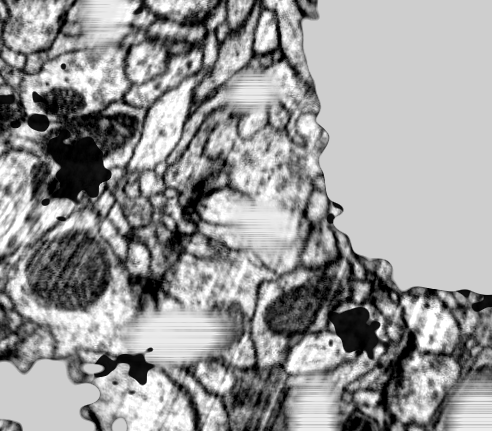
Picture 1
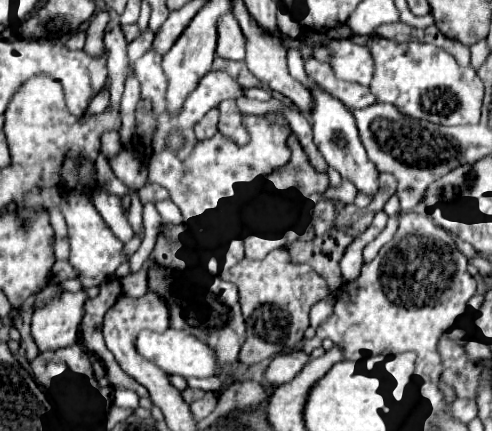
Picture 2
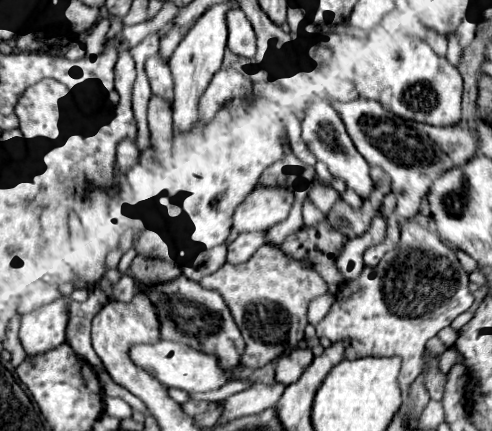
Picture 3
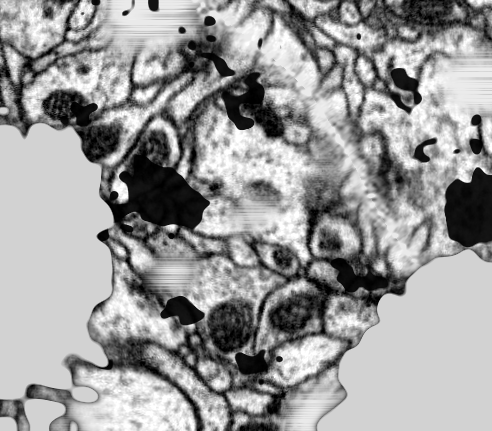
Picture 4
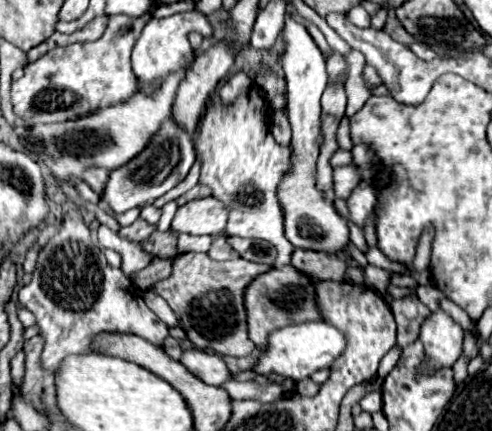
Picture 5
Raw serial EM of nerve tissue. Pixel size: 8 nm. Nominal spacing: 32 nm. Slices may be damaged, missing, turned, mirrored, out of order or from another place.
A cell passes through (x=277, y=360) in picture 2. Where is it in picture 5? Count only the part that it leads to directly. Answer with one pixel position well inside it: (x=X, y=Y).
(x=208, y=367)

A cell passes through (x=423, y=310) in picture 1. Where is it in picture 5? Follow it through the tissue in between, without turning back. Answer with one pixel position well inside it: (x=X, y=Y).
(x=443, y=341)

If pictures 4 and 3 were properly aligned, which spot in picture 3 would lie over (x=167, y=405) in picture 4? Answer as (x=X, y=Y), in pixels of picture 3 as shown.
(x=340, y=389)

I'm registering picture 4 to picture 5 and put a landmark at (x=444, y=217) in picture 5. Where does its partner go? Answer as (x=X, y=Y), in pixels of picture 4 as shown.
(x=437, y=221)

